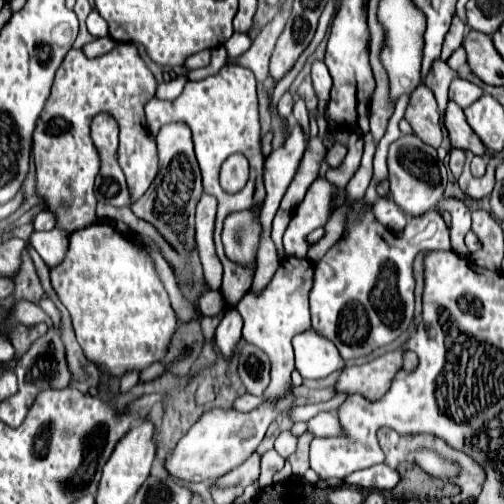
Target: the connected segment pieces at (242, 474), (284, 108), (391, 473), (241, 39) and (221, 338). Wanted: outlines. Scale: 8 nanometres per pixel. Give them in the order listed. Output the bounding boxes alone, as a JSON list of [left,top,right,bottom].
[[213,454,259,488],[277,90,295,118],[345,464,399,490],[227,32,251,58],[215,308,243,356]]

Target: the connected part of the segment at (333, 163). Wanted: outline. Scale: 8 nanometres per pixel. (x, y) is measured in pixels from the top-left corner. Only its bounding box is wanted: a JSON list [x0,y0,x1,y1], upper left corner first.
[327,142,347,168]

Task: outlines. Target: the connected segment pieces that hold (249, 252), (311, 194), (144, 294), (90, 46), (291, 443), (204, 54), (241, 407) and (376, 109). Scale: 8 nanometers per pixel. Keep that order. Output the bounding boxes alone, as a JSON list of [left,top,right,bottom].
[[223,212,261,264],[285,180,335,258],[50,222,177,378],[81,36,115,58],[275,430,297,458],[183,50,211,70],[231,394,261,412],[369,56,393,142]]

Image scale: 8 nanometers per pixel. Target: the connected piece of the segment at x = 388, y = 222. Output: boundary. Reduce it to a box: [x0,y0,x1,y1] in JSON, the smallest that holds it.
[373,198,407,232]

